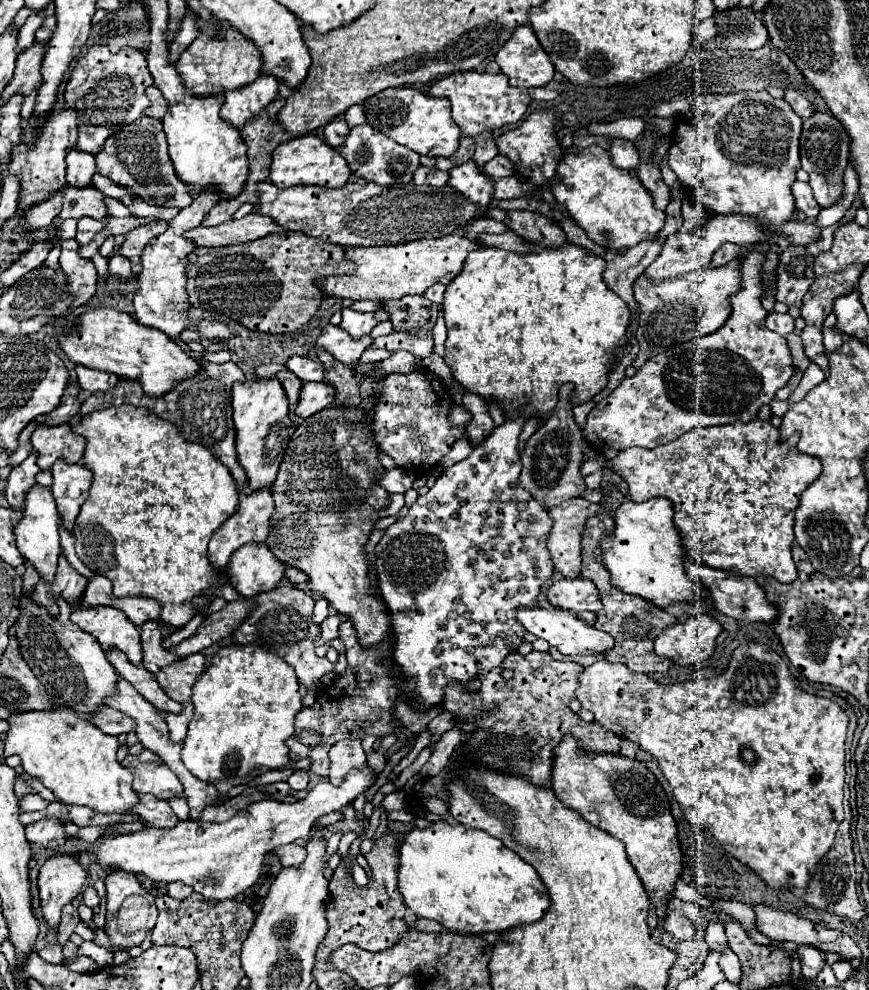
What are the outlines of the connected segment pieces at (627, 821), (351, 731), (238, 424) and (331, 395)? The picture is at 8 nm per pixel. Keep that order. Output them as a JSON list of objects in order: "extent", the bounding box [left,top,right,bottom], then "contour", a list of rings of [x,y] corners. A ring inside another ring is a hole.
[{"extent":[551,735,681,919],"contour":[[[567,735],[555,749],[551,789],[557,799],[579,813],[587,823],[625,843],[627,857],[635,867],[659,919],[667,917],[667,903],[681,875],[681,849],[669,799],[655,775],[637,759],[621,755],[595,755],[575,747]]]},{"extent":[287,619,399,777],"contour":[[[349,619],[341,623],[339,639],[347,647],[349,667],[345,671],[345,675],[335,679],[329,685],[329,689],[325,687],[323,695],[317,695],[317,703],[313,705],[313,711],[301,711],[295,717],[295,735],[301,735],[307,727],[321,735],[321,743],[303,745],[301,739],[287,739],[289,757],[293,761],[311,757],[313,759],[311,771],[321,777],[327,777],[327,771],[329,771],[327,751],[331,749],[333,743],[347,739],[347,737],[362,740],[367,733],[371,733],[375,737],[383,737],[387,733],[397,733],[397,729],[393,725],[393,717],[391,717],[391,707],[399,695],[399,685],[397,685],[395,677],[391,675],[391,667],[395,667],[393,659],[389,659],[391,641],[383,641],[383,643],[377,643],[371,647],[361,647],[357,629],[355,629],[353,621],[349,621]]]},{"extent":[233,379,293,489],"contour":[[[253,379],[233,385],[233,423],[237,429],[237,459],[243,465],[251,489],[259,487],[271,487],[283,457],[283,451],[287,449],[287,441],[293,435],[293,423],[289,419],[289,399],[283,391],[283,385],[279,379]]]},{"extent":[295,383,335,417],"contour":[[[305,383],[299,395],[299,405],[295,413],[299,417],[309,417],[325,407],[329,407],[335,401],[335,389],[329,383]]]}]

